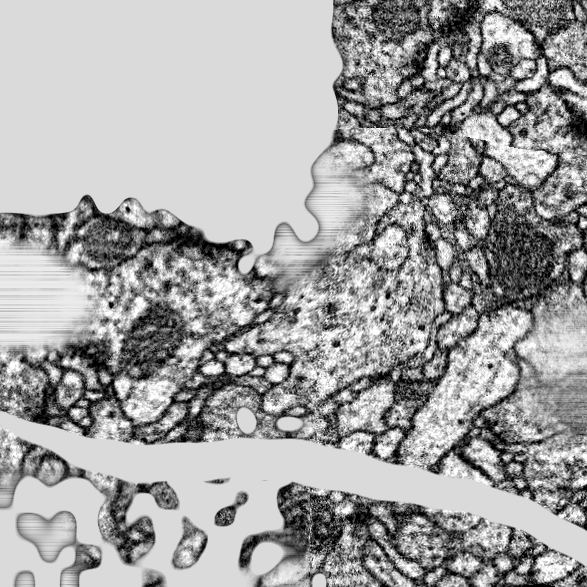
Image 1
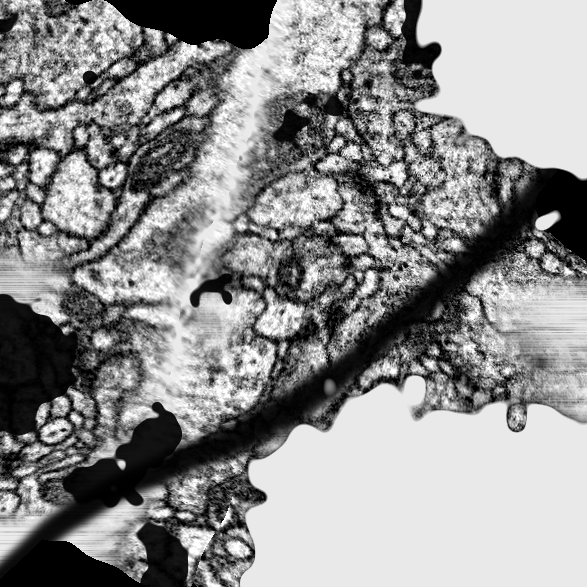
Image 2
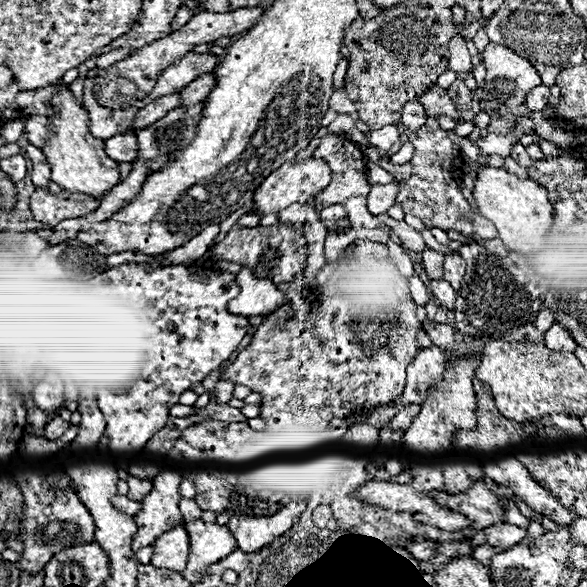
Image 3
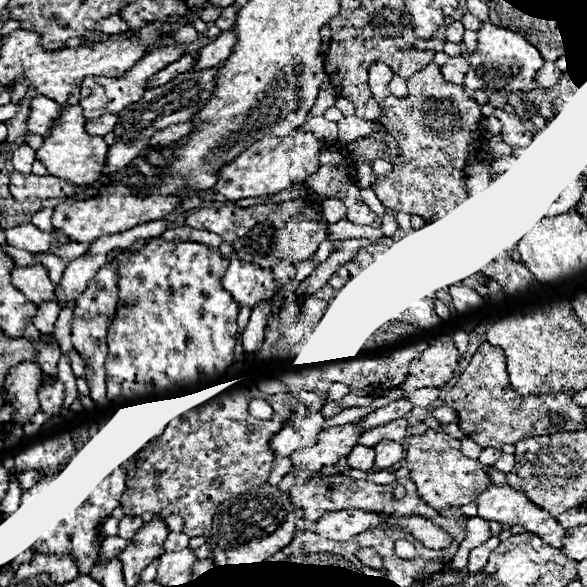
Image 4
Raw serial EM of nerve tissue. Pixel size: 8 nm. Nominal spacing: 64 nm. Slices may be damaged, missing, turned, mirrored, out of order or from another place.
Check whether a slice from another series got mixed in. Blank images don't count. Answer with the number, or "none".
none

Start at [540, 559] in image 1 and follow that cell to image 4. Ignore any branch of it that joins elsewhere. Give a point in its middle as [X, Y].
[583, 542]

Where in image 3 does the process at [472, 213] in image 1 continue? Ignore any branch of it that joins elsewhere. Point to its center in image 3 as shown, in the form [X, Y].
[455, 265]

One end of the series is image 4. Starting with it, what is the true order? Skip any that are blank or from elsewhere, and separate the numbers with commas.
4, 2, 3, 1

